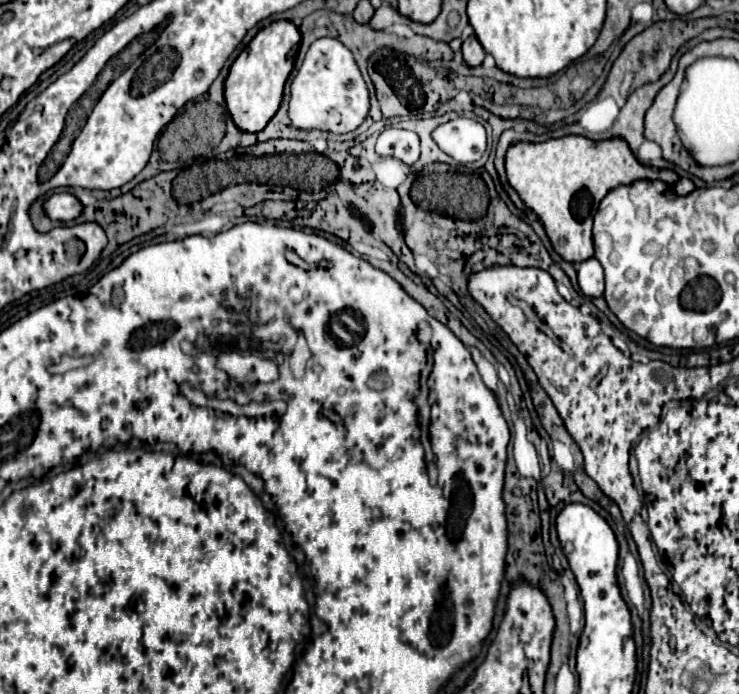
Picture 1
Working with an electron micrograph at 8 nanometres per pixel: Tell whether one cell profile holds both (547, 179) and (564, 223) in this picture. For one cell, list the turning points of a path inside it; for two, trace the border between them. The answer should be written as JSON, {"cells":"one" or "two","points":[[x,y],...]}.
{"cells":"one","points":[[556,201]]}

